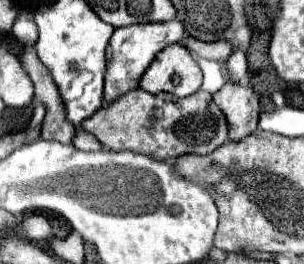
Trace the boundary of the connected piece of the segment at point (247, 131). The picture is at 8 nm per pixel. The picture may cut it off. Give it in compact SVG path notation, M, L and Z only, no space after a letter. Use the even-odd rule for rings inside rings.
M233 81L225 83L223 89L213 95L213 101L223 109L229 121L231 141L239 141L257 131L257 119L261 113L259 97L261 95L255 93L251 85L241 85Z

